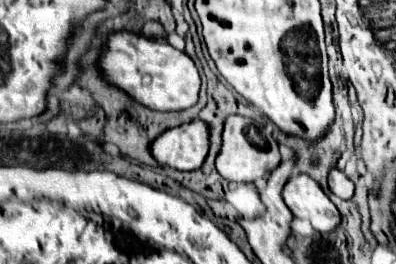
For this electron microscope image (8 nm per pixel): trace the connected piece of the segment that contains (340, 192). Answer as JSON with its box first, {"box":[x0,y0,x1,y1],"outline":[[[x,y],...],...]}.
{"box":[328,169,354,199],"outline":[[[338,169],[330,171],[328,187],[340,199],[352,199],[352,195],[354,195],[354,183],[342,171],[338,171]]]}

